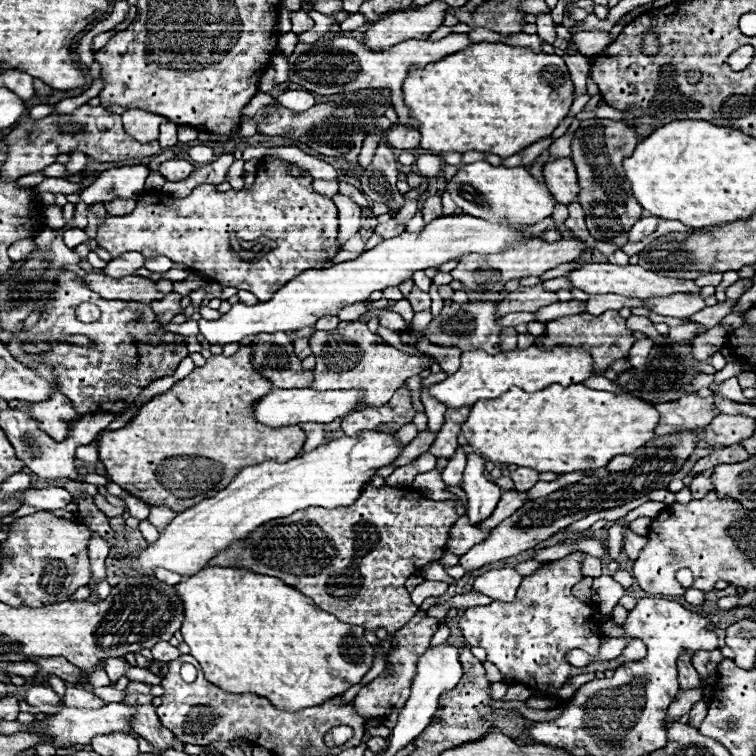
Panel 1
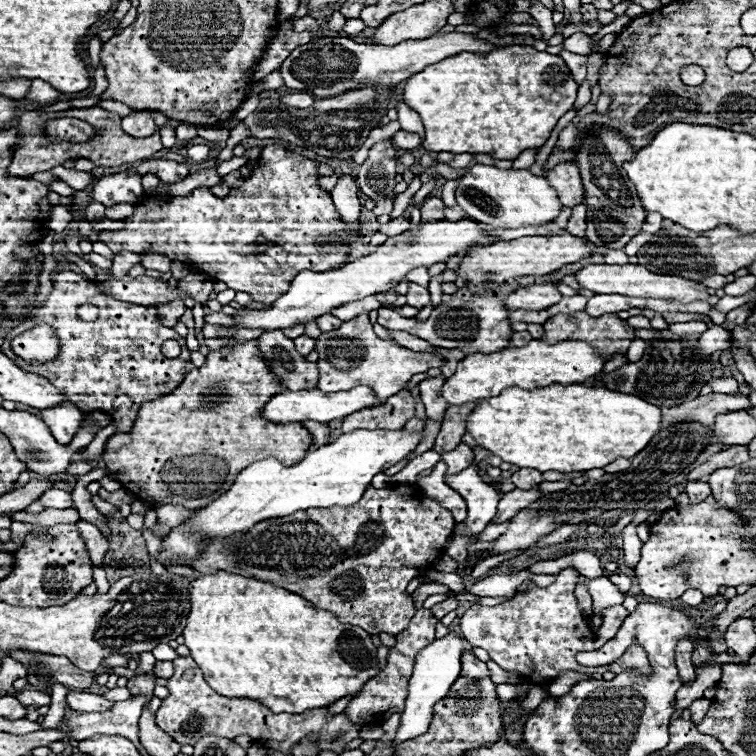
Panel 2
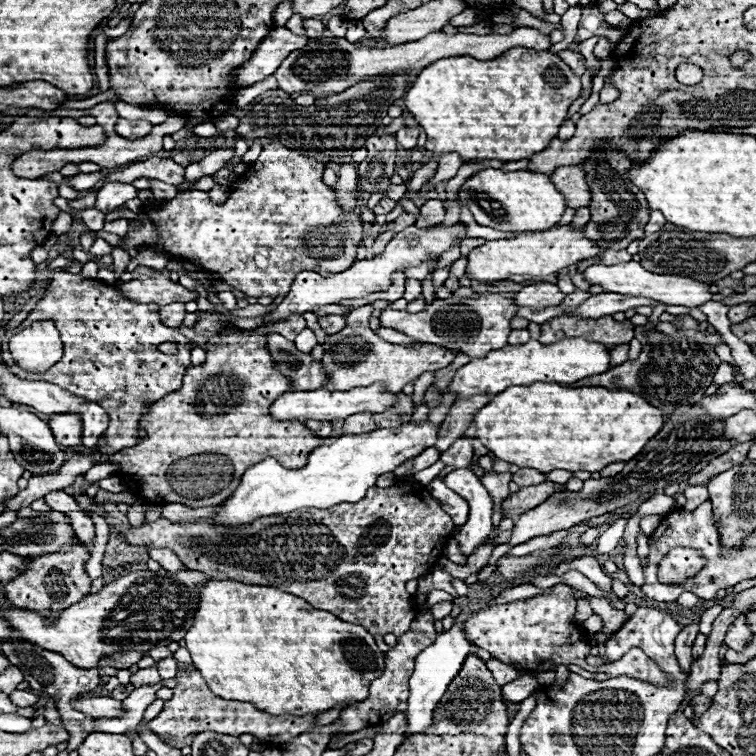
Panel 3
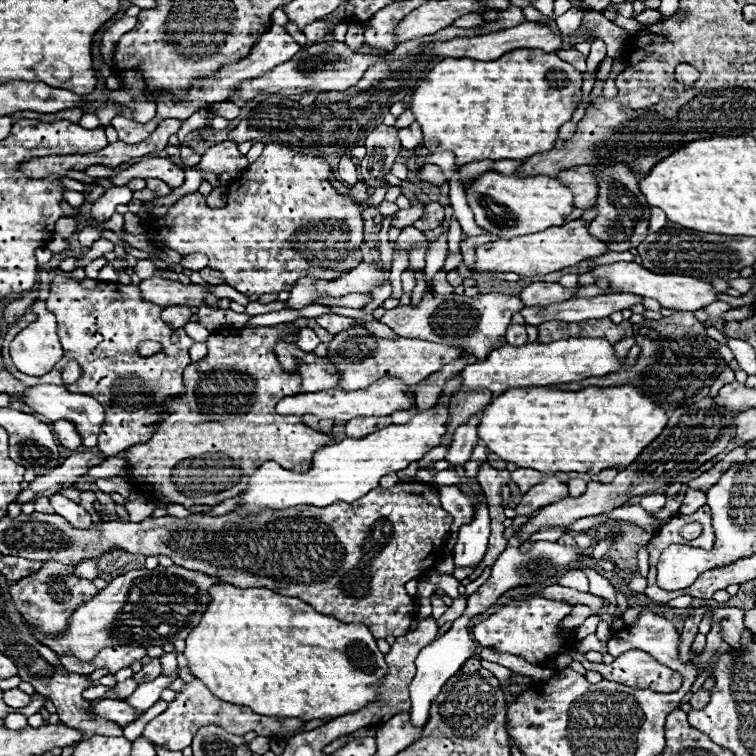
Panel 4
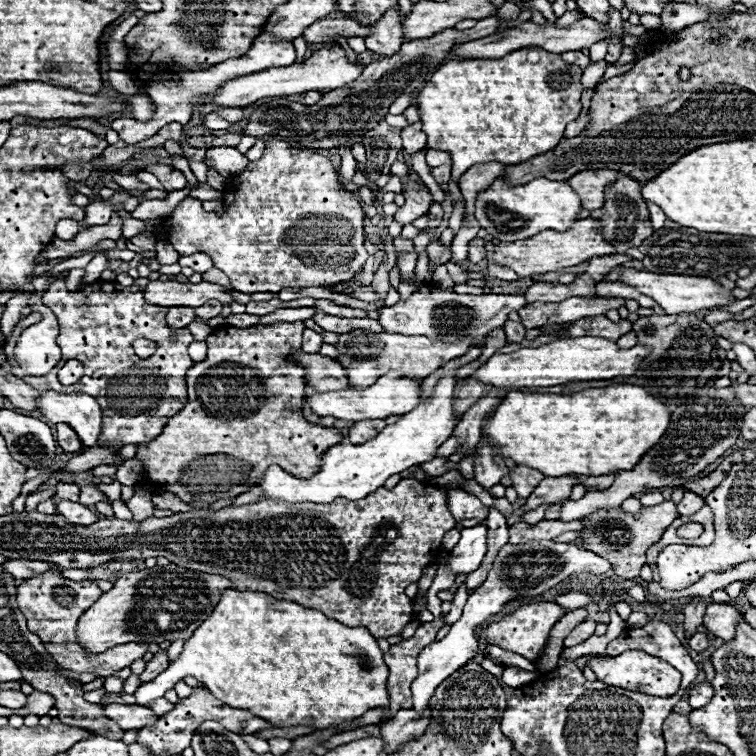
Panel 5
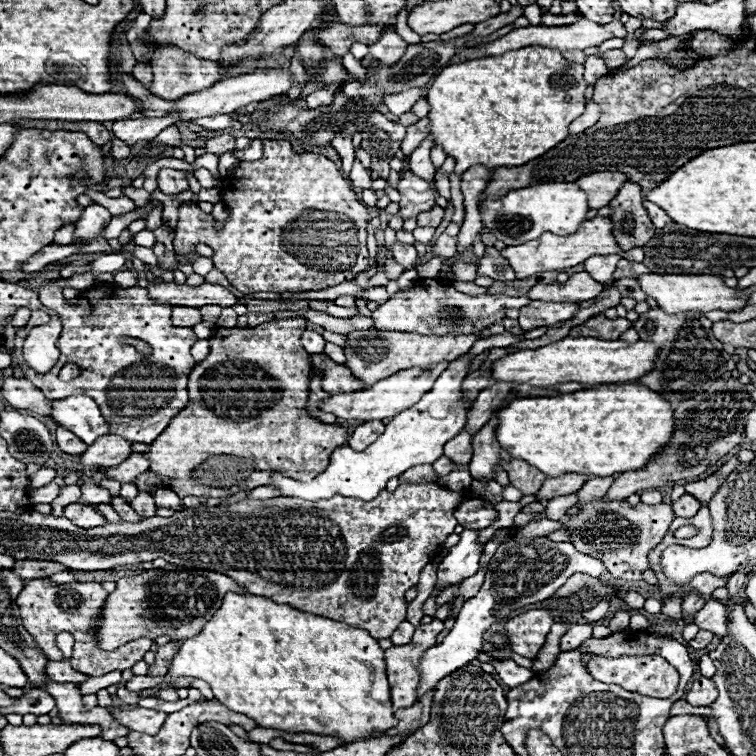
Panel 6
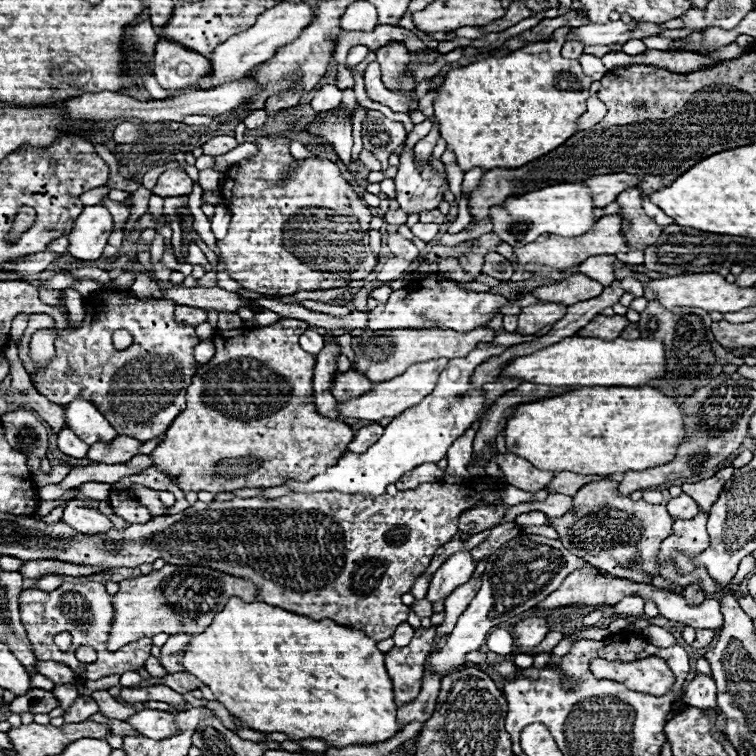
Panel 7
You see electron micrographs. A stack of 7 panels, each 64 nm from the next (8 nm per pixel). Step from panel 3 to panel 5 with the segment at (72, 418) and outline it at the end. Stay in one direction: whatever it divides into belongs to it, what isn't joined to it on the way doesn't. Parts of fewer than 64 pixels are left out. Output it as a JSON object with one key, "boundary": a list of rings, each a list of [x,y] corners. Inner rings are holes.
{"boundary":[[[66,424],[56,426],[56,440],[58,440],[58,446],[64,448],[66,452],[80,452],[82,450],[82,442],[76,438],[76,432]]]}

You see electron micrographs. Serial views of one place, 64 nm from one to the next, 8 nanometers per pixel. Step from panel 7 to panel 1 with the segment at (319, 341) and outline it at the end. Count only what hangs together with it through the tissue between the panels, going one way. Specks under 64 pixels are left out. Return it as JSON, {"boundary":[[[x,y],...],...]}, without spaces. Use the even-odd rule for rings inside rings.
{"boundary":[[[296,338],[296,340],[294,340],[294,352],[296,352],[296,356],[298,356],[300,360],[304,360],[306,356],[310,356],[312,350],[310,350],[308,338]]]}

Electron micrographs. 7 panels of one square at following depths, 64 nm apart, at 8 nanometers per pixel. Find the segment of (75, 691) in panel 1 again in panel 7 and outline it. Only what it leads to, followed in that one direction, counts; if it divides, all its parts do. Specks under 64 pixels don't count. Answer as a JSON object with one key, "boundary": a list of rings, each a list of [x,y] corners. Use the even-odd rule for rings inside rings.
{"boundary":[[[140,710],[126,722],[130,722],[140,734],[148,738],[170,738],[172,734],[180,734],[180,728],[176,728],[172,714],[160,710]]]}

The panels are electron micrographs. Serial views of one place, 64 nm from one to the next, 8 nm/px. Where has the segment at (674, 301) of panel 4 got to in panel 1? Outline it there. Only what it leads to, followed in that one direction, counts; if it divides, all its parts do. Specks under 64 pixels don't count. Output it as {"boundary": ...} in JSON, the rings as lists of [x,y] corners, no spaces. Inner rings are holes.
{"boundary":[[[584,264],[578,270],[572,270],[568,274],[568,278],[572,280],[574,288],[584,290],[588,294],[622,294],[622,296],[630,296],[630,298],[640,298],[640,300],[648,300],[648,298],[660,298],[660,296],[668,296],[668,294],[700,294],[700,286],[694,284],[694,280],[682,280],[682,278],[666,278],[666,276],[658,276],[656,272],[644,270],[638,264],[626,264],[626,266],[618,266],[618,264]]]}

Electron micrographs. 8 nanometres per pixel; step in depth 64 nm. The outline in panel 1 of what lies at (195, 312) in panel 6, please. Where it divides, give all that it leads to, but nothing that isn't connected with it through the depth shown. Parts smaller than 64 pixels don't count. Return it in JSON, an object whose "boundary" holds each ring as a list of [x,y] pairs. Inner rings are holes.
{"boundary":[[[170,292],[164,300],[156,300],[156,302],[152,302],[152,310],[156,312],[158,322],[162,322],[162,324],[170,324],[170,322],[172,322],[172,318],[174,318],[176,314],[180,314],[180,312],[182,312],[180,300],[182,300],[182,296],[180,296],[180,294]]]}

